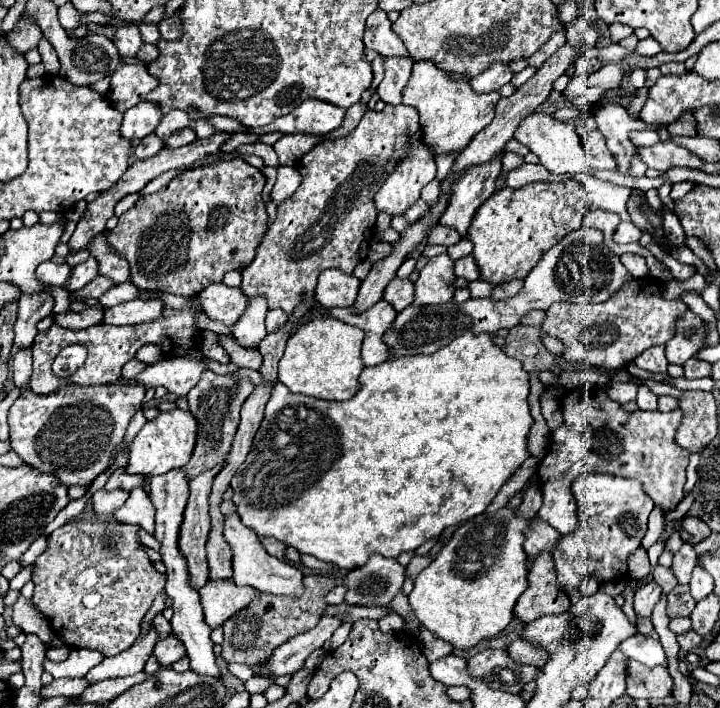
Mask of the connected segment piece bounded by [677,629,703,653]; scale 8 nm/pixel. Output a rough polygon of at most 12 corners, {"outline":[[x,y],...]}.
{"outline":[[699,633],[677,635],[683,653],[693,651],[703,639]]}

